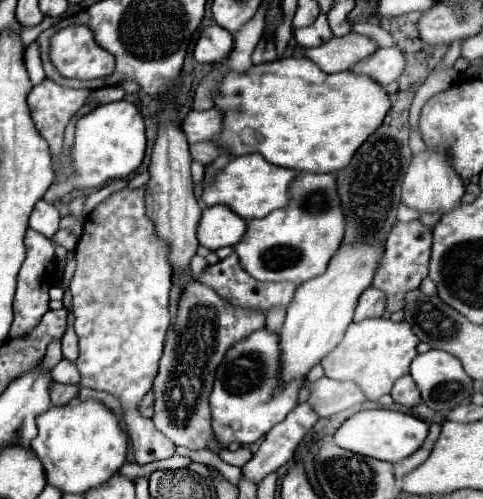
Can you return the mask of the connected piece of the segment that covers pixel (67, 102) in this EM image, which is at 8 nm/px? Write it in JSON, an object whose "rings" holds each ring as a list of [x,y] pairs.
{"rings":[[[44,80],[28,94],[28,106],[38,134],[48,142],[50,154],[62,152],[62,138],[66,122],[84,106],[88,90],[74,90],[58,86],[52,80]]]}

